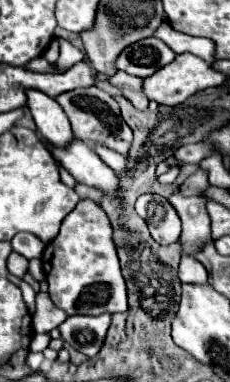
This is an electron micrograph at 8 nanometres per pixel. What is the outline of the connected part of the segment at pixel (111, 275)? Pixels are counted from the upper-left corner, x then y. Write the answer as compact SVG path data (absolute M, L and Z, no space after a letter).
M81 199L75 205L63 219L59 235L45 247L41 261L49 283L49 295L67 315L125 313L129 309L113 227L107 213L95 201Z

